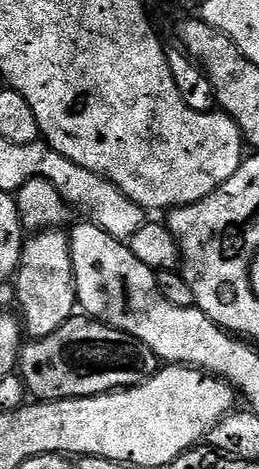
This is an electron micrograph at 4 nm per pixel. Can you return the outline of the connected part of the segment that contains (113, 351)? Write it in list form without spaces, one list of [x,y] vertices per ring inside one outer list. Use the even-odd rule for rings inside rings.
[[[72,316],[57,328],[57,332],[24,345],[19,352],[17,373],[35,402],[60,402],[66,398],[92,398],[98,394],[111,394],[120,388],[140,386],[145,379],[152,378],[160,366],[160,360],[141,340],[93,318]]]

